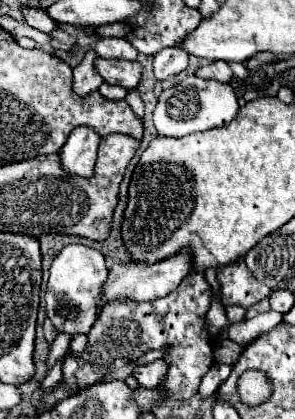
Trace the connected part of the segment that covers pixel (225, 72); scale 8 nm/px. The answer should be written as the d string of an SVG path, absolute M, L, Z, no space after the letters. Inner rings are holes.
M215 61L204 65L195 74L204 79L221 81L221 83L229 83L233 77L233 71L225 61Z

